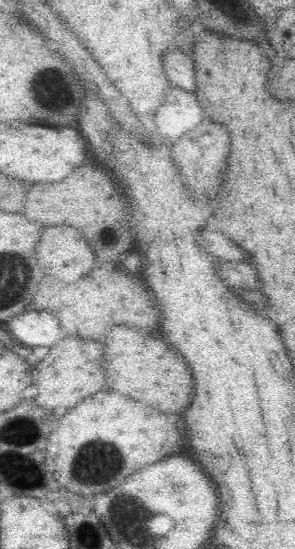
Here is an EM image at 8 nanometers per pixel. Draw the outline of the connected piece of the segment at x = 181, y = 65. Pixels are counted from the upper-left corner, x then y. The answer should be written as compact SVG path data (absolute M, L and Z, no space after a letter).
M185 47L177 51L171 51L163 59L163 73L173 87L181 87L187 93L193 93L195 91L193 63L192 56Z

